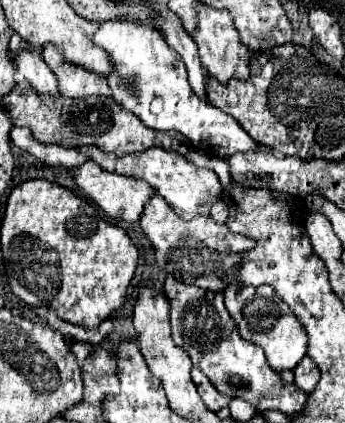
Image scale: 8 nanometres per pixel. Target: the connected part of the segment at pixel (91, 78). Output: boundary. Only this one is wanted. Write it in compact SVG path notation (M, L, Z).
M46 45L42 49L42 57L58 77L58 87L64 97L82 99L90 95L110 95L110 87L102 75L68 63L66 59L62 59L62 55L58 55L58 49L54 45Z

